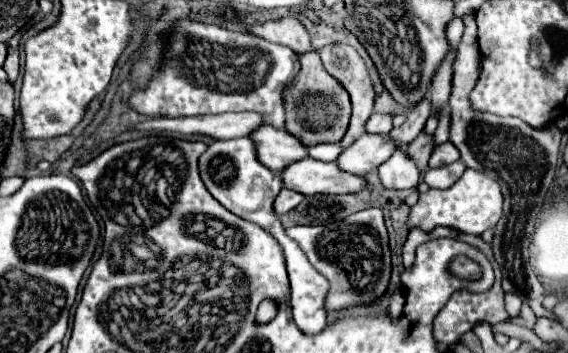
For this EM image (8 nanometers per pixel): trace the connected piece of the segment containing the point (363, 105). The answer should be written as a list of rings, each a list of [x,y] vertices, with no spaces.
[[[333,44],[333,48],[319,48],[317,50],[325,70],[331,72],[331,76],[335,76],[349,92],[351,102],[353,102],[353,116],[351,116],[351,124],[349,130],[345,134],[345,138],[341,140],[343,148],[349,148],[349,144],[353,144],[361,134],[365,134],[365,122],[369,120],[369,116],[373,114],[373,104],[375,104],[375,90],[367,72],[367,66],[363,62],[363,58],[357,54],[355,48],[347,46],[347,44]]]

